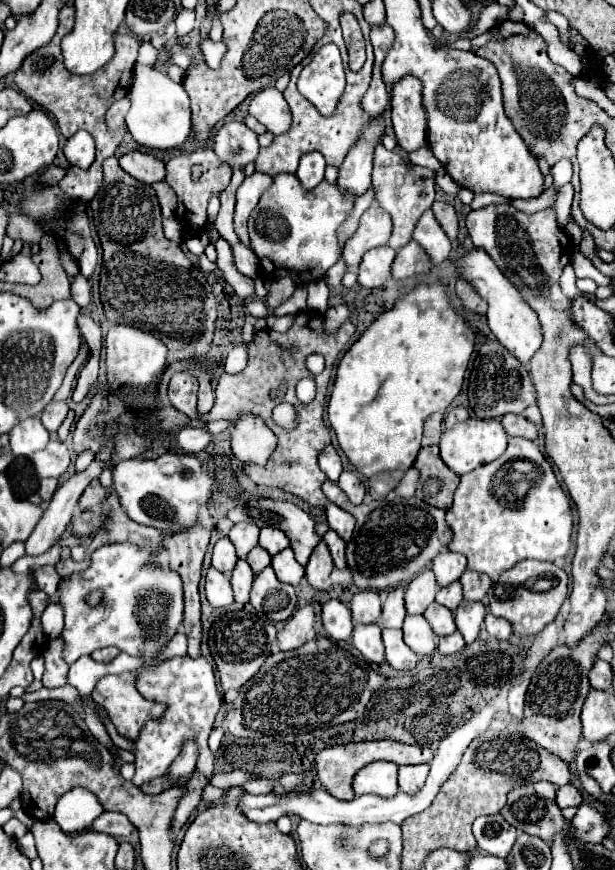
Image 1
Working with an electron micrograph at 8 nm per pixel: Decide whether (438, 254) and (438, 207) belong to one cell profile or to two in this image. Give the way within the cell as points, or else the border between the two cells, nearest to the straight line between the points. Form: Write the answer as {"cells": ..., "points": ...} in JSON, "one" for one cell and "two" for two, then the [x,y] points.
{"cells":"two","points":[[431,209],[432,215],[435,215],[440,227],[443,228],[448,239],[452,241]]}

